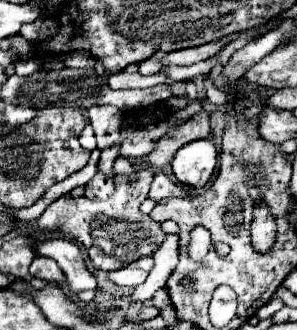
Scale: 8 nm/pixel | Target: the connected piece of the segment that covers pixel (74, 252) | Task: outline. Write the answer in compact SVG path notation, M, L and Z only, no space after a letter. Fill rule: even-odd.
M56 237L56 239L38 241L36 247L38 247L36 249L38 255L52 257L58 263L58 267L66 275L66 283L68 283L72 293L96 289L96 277L86 267L86 261L84 261L78 245L74 245L72 241Z

